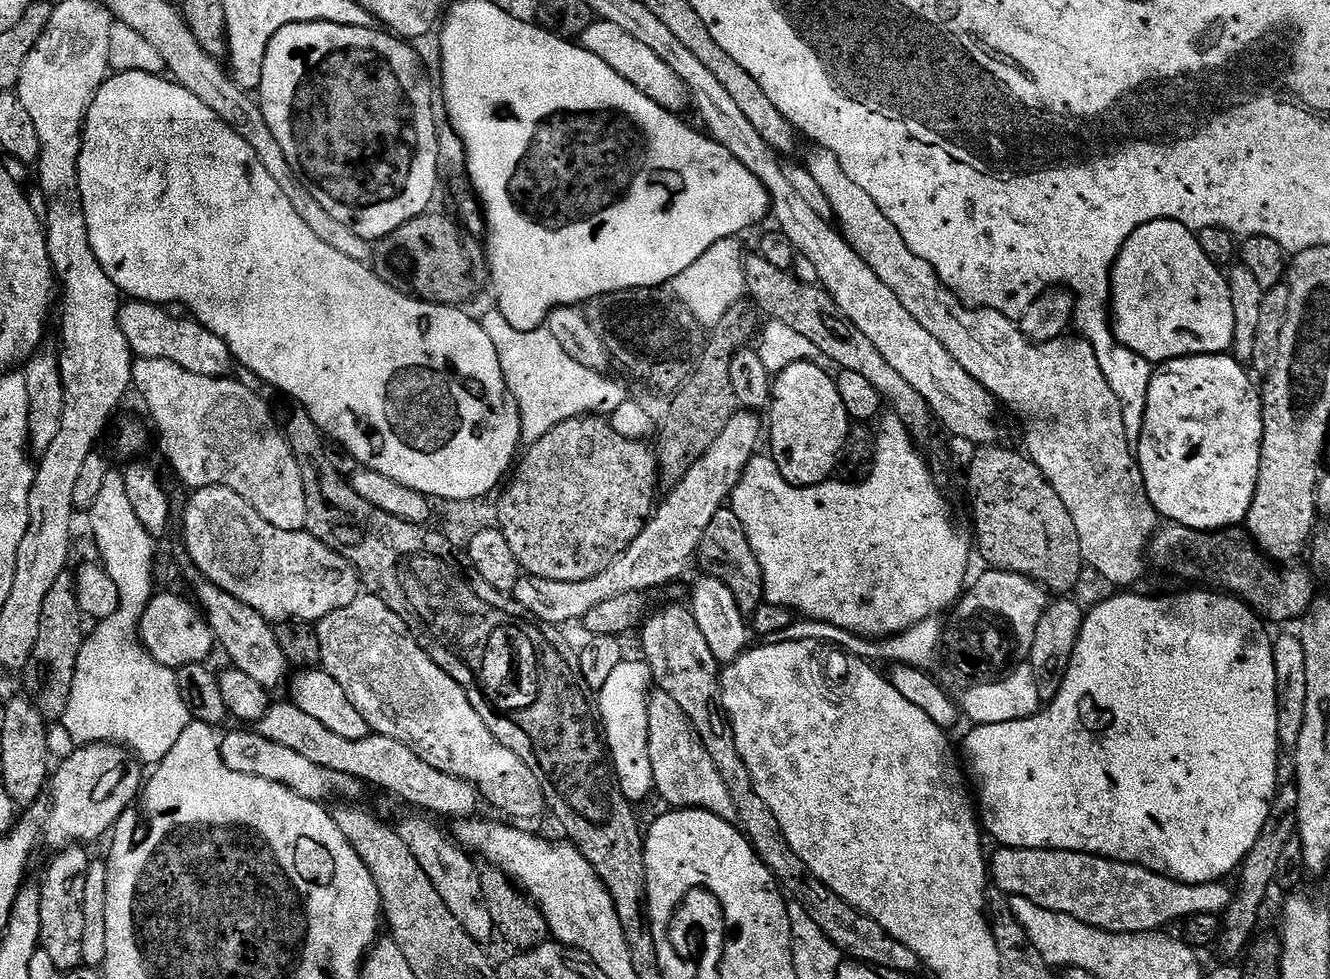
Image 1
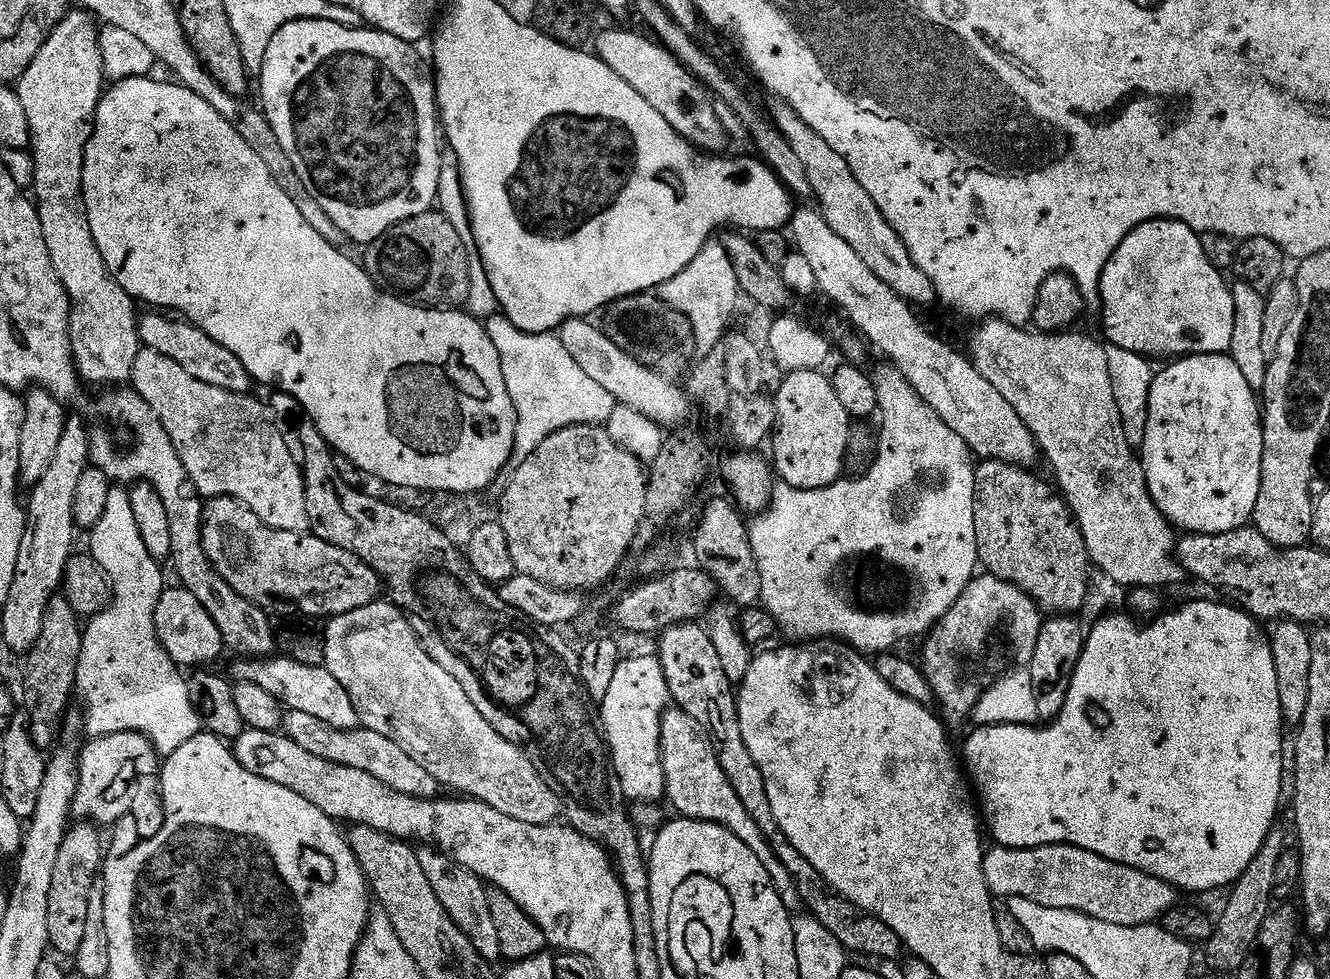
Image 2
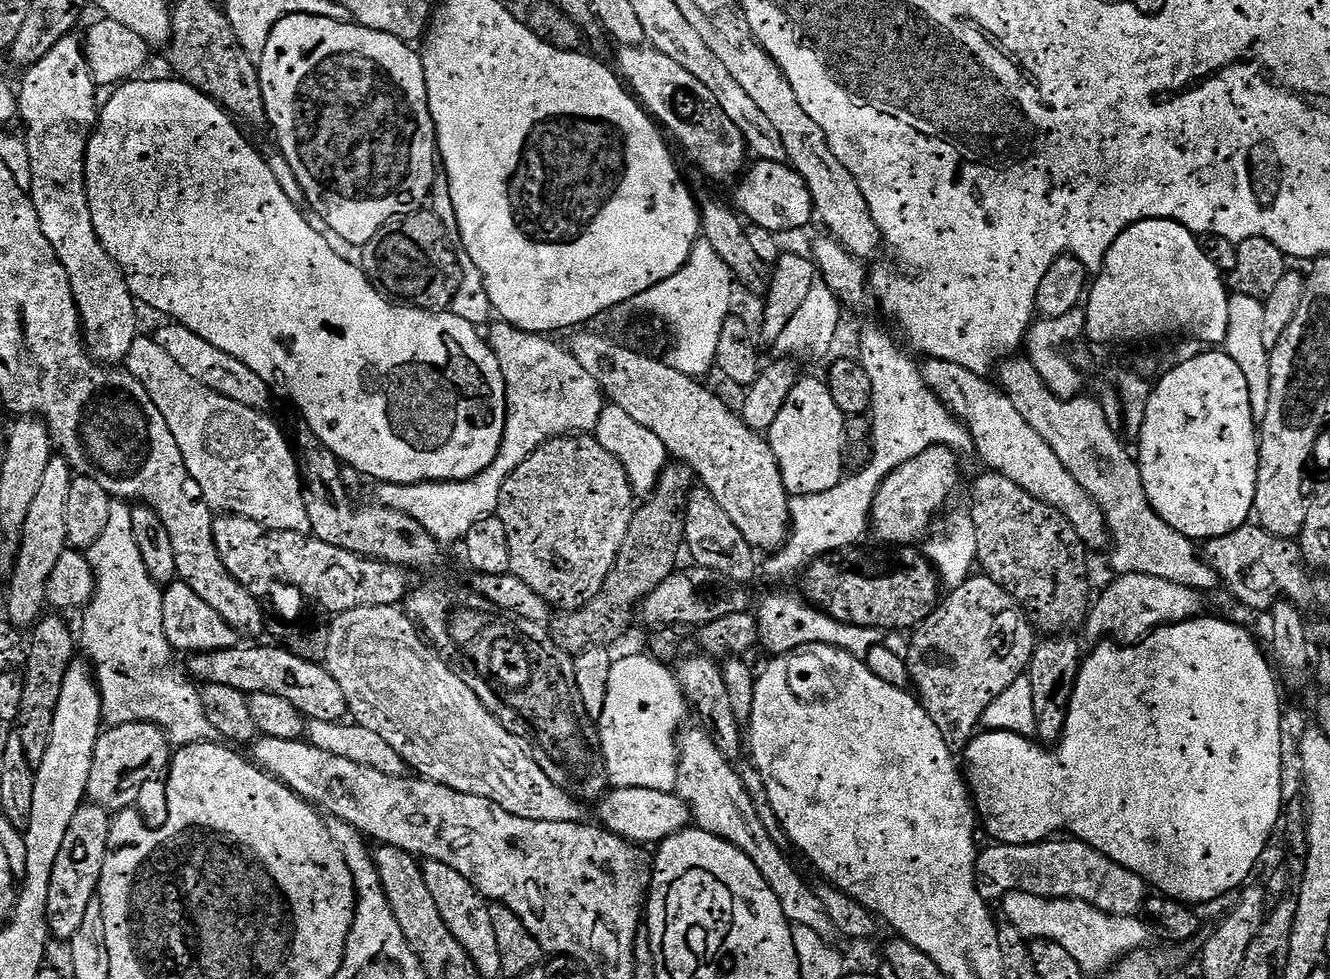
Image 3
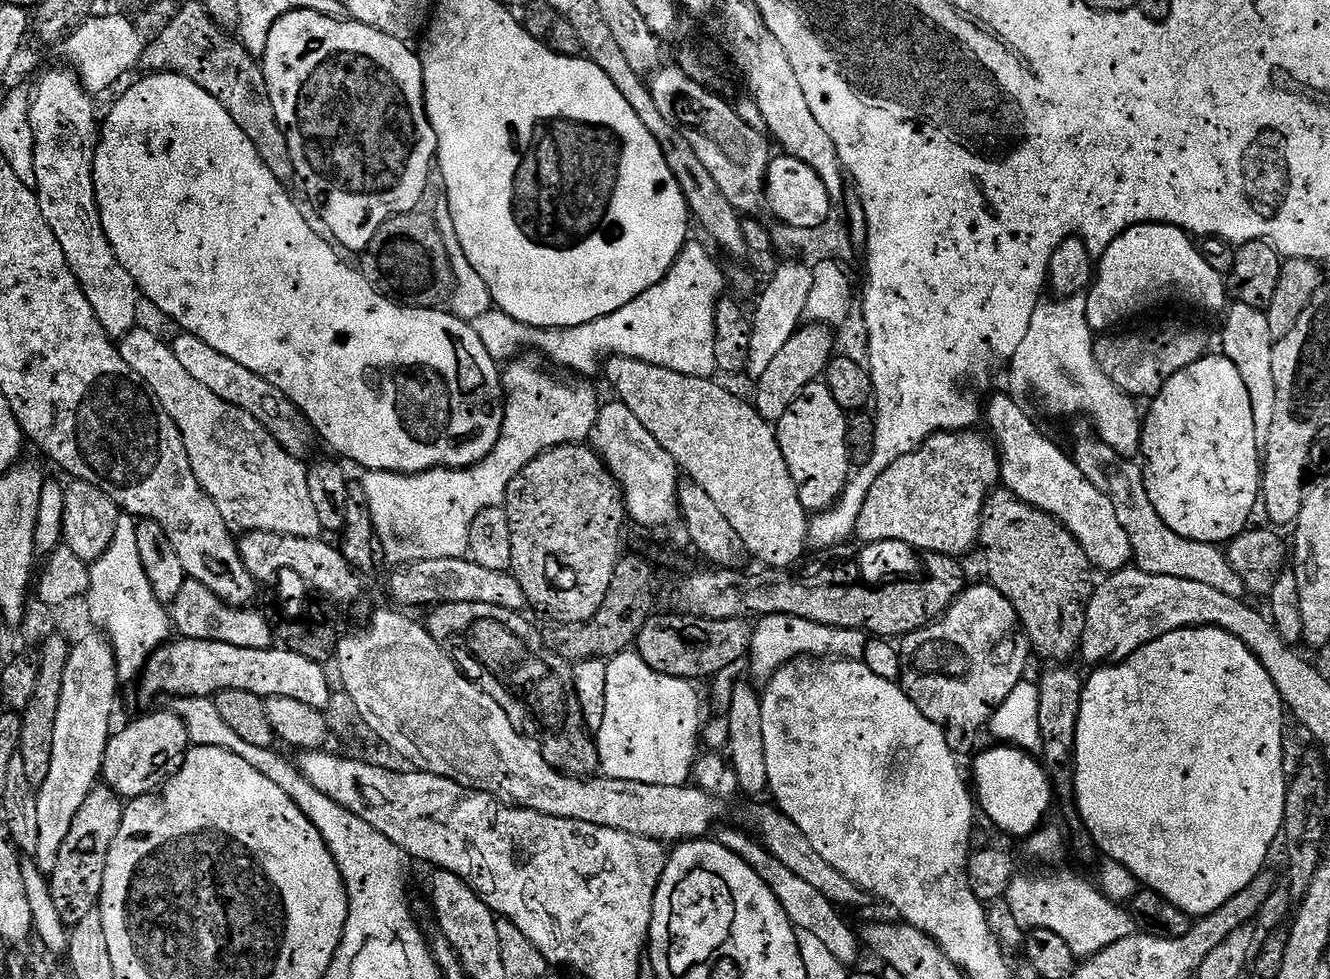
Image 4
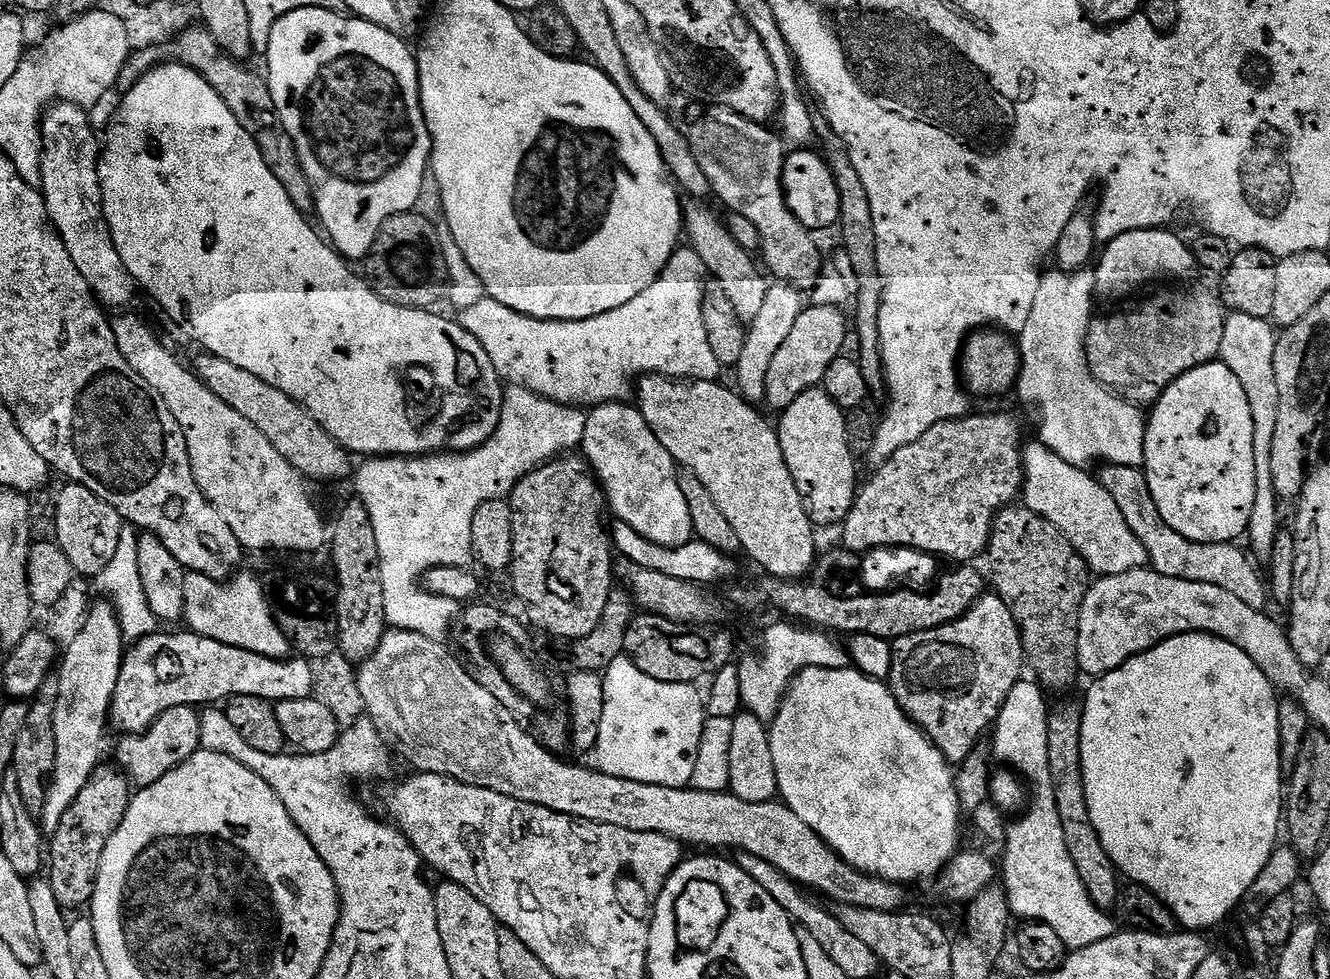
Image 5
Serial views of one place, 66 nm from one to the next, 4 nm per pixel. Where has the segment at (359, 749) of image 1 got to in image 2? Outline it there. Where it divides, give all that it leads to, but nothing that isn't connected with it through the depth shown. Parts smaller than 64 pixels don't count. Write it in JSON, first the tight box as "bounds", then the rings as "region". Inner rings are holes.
{"bounds":[282,712,442,799],"region":[[[288,712],[282,721],[283,735],[288,736],[302,750],[314,754],[317,758],[326,758],[326,762],[334,762],[338,766],[350,766],[350,770],[362,770],[366,774],[378,778],[378,782],[386,782],[390,790],[398,790],[400,794],[410,794],[414,798],[437,799],[442,786],[429,774],[420,763],[414,762],[398,742],[390,742],[390,738],[382,738],[374,730],[363,726],[350,730],[338,730],[334,726],[326,726],[319,718],[301,712]]]}

